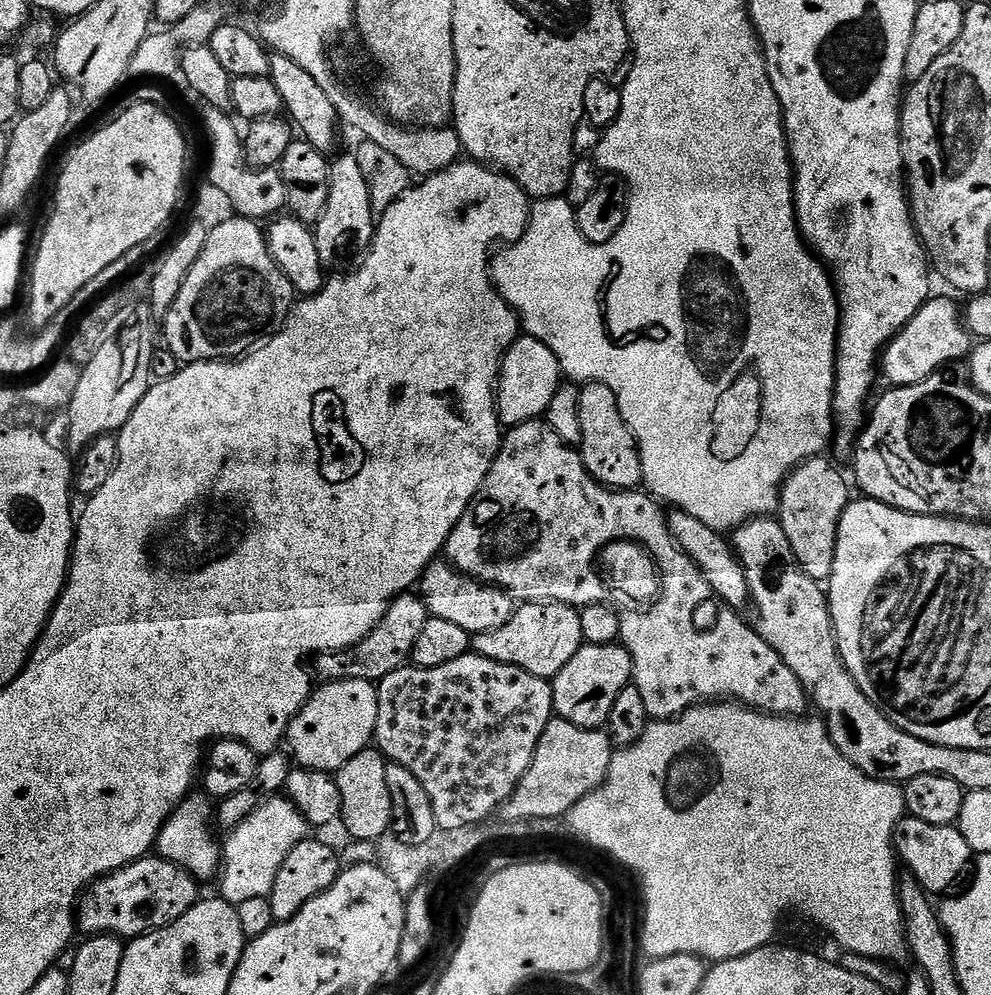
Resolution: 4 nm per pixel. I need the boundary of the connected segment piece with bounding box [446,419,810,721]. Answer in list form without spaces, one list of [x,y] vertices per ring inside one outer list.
[[[543,419],[531,420],[525,424],[518,424],[509,427],[503,433],[500,449],[494,458],[494,462],[490,466],[490,470],[486,474],[486,478],[482,482],[480,492],[474,494],[474,498],[470,502],[470,506],[466,510],[466,514],[462,514],[462,518],[458,522],[458,526],[454,526],[454,530],[450,534],[446,545],[446,559],[457,572],[461,572],[464,576],[470,576],[473,580],[480,581],[481,584],[502,588],[506,592],[511,592],[513,597],[520,602],[555,602],[558,604],[571,604],[573,606],[583,606],[589,603],[588,596],[588,580],[592,580],[598,572],[598,557],[608,544],[614,543],[616,540],[631,540],[636,541],[652,556],[657,568],[659,569],[660,589],[659,595],[656,596],[654,603],[649,607],[649,612],[632,612],[621,615],[620,617],[620,638],[619,643],[630,654],[632,659],[632,679],[631,683],[642,694],[642,702],[646,705],[649,717],[653,721],[670,720],[673,716],[680,716],[688,709],[693,708],[696,704],[705,702],[739,702],[746,708],[753,709],[757,712],[765,713],[769,716],[787,716],[789,718],[800,718],[805,715],[804,712],[810,708],[810,701],[802,682],[798,682],[798,678],[794,678],[794,670],[790,666],[786,666],[786,662],[782,662],[780,655],[773,650],[763,638],[756,633],[755,627],[751,623],[748,624],[743,620],[741,613],[735,608],[721,606],[713,599],[712,587],[710,582],[706,582],[706,578],[702,574],[702,570],[698,570],[698,566],[691,560],[685,552],[674,542],[674,538],[668,529],[668,518],[665,509],[647,491],[644,490],[617,490],[608,488],[605,484],[600,484],[586,470],[586,466],[582,462],[579,451],[569,444],[565,444],[562,438],[554,432],[548,423]]]

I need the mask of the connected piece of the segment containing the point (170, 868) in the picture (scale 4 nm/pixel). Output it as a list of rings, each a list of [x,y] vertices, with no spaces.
[[[149,854],[141,860],[127,864],[119,872],[111,872],[108,876],[97,880],[83,893],[78,904],[78,928],[88,938],[103,938],[115,936],[117,938],[135,938],[144,935],[145,932],[157,928],[165,928],[173,924],[182,914],[186,914],[198,903],[196,896],[197,881],[193,880],[184,869],[168,860],[161,860],[159,855]]]

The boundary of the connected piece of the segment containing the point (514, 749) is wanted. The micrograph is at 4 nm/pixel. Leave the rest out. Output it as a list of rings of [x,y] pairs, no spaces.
[[[475,654],[454,658],[454,662],[446,662],[446,666],[434,666],[433,668],[405,666],[394,670],[394,674],[386,674],[386,678],[378,681],[376,697],[378,698],[378,722],[374,737],[375,747],[380,749],[385,760],[398,766],[406,766],[406,770],[410,770],[410,774],[414,774],[414,778],[418,778],[418,782],[422,782],[426,794],[430,794],[430,806],[434,806],[436,827],[442,831],[483,825],[488,822],[484,820],[490,819],[495,812],[497,815],[503,809],[508,799],[514,794],[516,787],[522,782],[526,770],[530,770],[530,762],[534,758],[536,747],[542,738],[542,730],[546,730],[546,726],[554,718],[552,685],[545,677],[530,674],[513,664],[494,662],[490,658]]]

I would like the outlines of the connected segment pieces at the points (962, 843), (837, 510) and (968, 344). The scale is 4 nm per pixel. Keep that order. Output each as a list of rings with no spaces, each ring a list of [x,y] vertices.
[[[905,815],[904,819],[898,822],[896,832],[894,835],[892,835],[892,843],[894,845],[894,851],[898,857],[899,863],[903,865],[903,867],[904,864],[906,867],[908,867],[905,869],[907,869],[907,871],[914,877],[914,879],[917,880],[917,882],[920,883],[921,886],[924,887],[925,892],[929,894],[935,894],[935,892],[944,892],[944,891],[945,891],[944,893],[947,893],[949,890],[952,890],[952,889],[947,890],[947,888],[952,888],[955,886],[956,879],[958,879],[959,876],[962,875],[963,872],[967,870],[967,868],[969,871],[970,865],[973,863],[974,860],[974,853],[972,851],[972,847],[970,846],[970,842],[966,842],[966,838],[962,838],[962,834],[960,833],[959,827],[953,826],[951,824],[947,824],[946,826],[934,826],[930,822],[922,822],[922,818],[914,818],[913,816],[910,815]]]
[[[823,455],[815,456],[813,460],[804,460],[801,464],[796,465],[796,467],[792,469],[792,472],[784,479],[784,484],[780,488],[780,506],[778,509],[780,525],[782,526],[782,530],[786,530],[786,538],[790,542],[790,550],[794,550],[794,558],[798,562],[798,566],[806,574],[810,574],[810,578],[814,578],[821,582],[828,581],[830,574],[832,573],[832,567],[834,566],[834,550],[836,549],[836,543],[838,542],[838,530],[840,529],[840,519],[846,510],[846,506],[850,503],[850,495],[848,496],[848,484],[850,488],[849,477],[847,480],[847,478],[844,477],[830,461],[824,459],[828,458],[825,458]]]
[[[933,295],[918,310],[918,314],[914,314],[914,318],[910,318],[910,322],[904,328],[900,329],[897,336],[888,343],[887,348],[882,353],[882,376],[889,381],[889,385],[901,388],[902,386],[914,386],[914,382],[922,382],[926,378],[937,375],[947,366],[951,360],[963,361],[965,357],[971,353],[974,347],[974,337],[968,331],[965,317],[962,315],[962,308],[955,304],[948,296]]]

